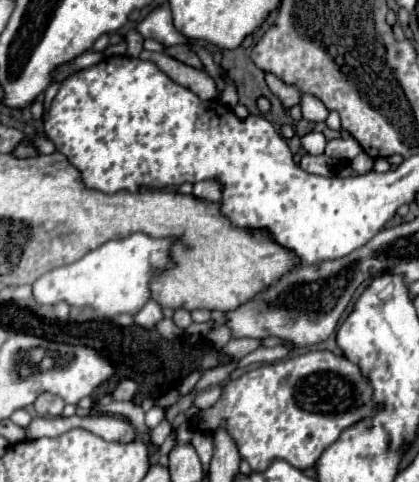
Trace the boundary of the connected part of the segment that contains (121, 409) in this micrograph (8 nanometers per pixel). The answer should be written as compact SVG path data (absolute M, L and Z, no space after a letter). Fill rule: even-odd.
M113 401L106 406L96 404L91 409L77 407L76 414L80 416L87 416L92 409L111 415L122 415L128 418L137 433L138 439L146 443L151 452L159 451L159 448L153 445L150 440L150 429L145 424L145 412L140 405L135 405L132 402Z

